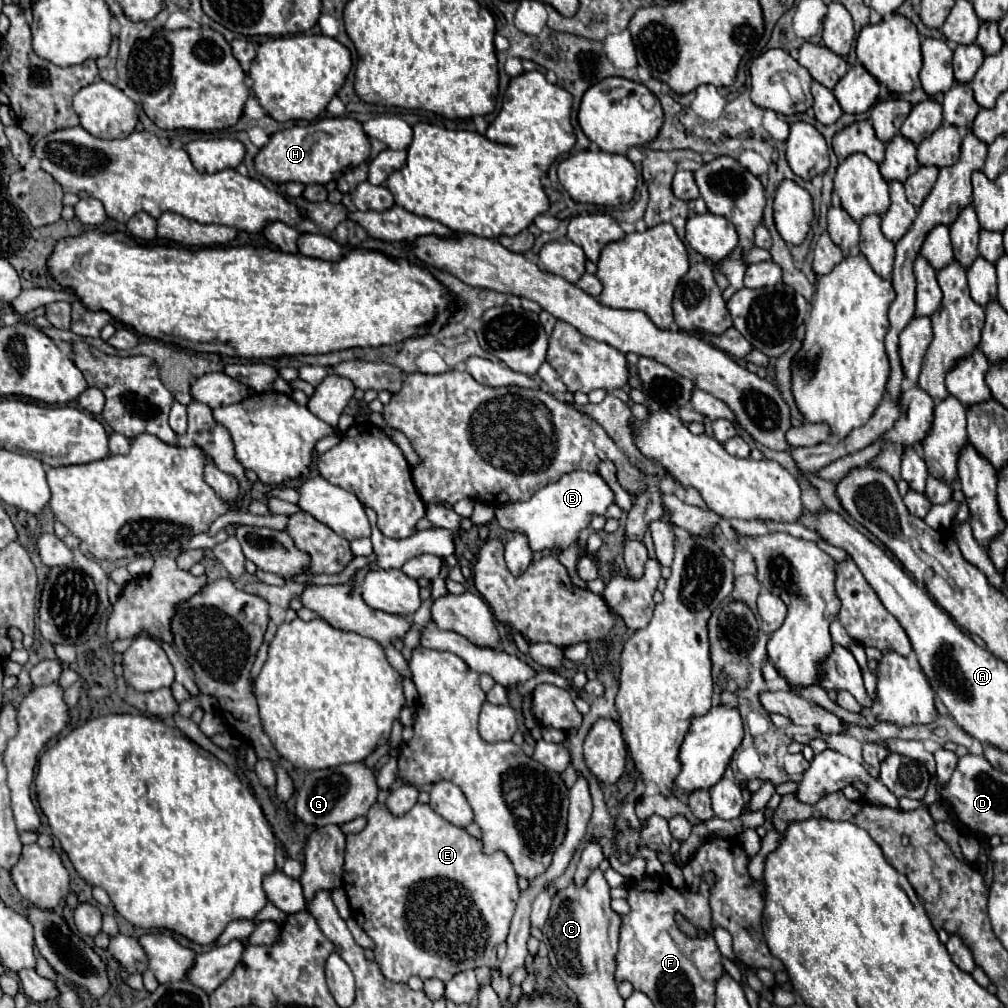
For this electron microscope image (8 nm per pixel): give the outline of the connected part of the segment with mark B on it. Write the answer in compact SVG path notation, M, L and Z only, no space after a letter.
M572 471L562 475L556 483L548 483L536 491L528 501L514 501L496 507L496 519L502 529L510 533L522 533L528 537L532 551L544 549L568 549L576 543L578 533L590 525L594 515L604 515L608 505L614 503L614 493L598 473Z

